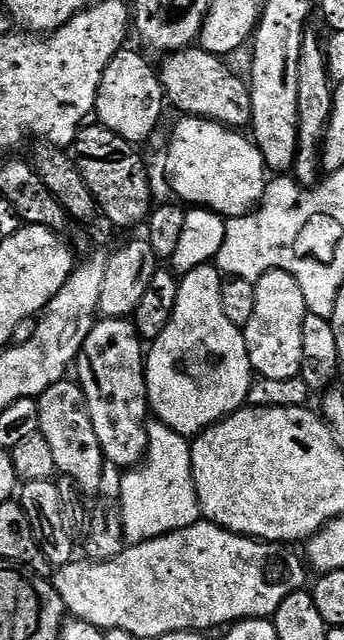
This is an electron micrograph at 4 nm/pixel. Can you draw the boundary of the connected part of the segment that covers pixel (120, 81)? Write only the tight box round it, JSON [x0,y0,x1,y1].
[94,48,168,144]

